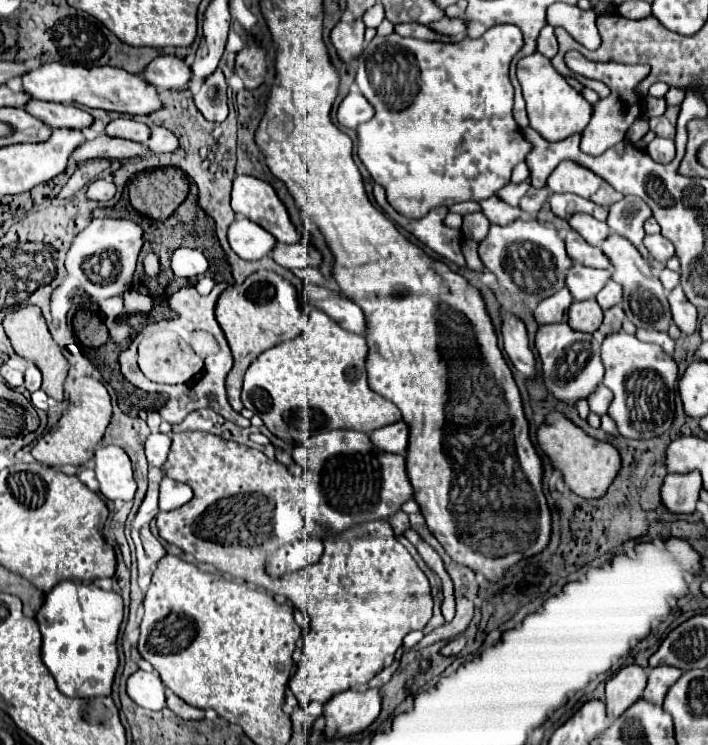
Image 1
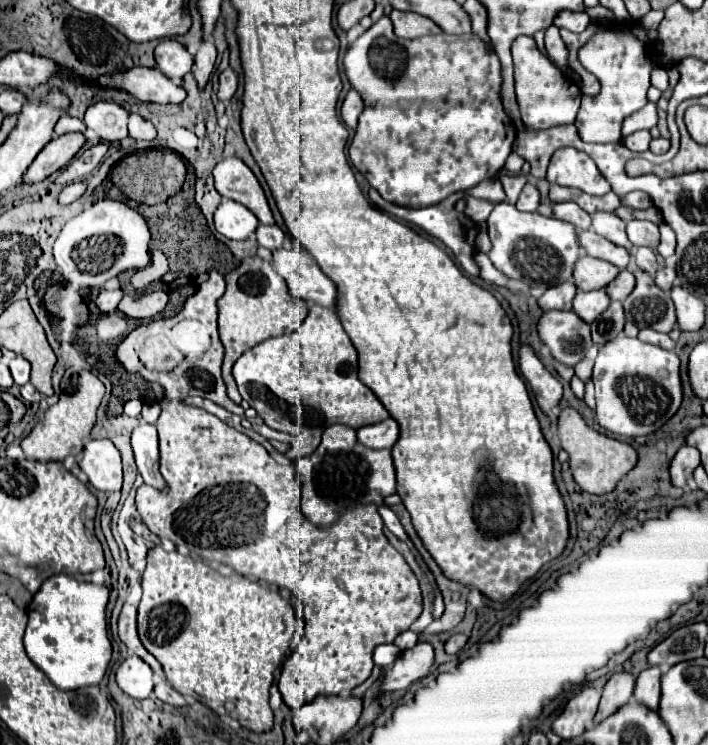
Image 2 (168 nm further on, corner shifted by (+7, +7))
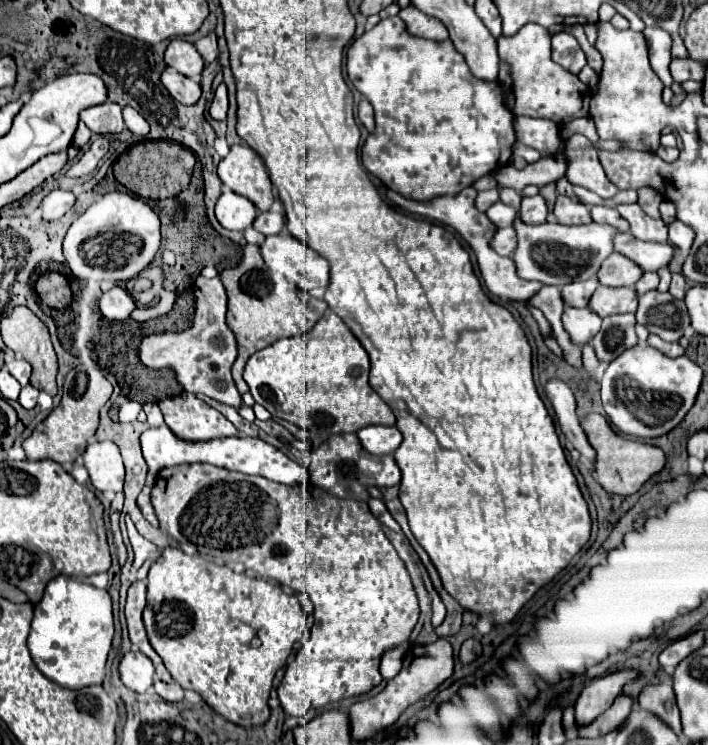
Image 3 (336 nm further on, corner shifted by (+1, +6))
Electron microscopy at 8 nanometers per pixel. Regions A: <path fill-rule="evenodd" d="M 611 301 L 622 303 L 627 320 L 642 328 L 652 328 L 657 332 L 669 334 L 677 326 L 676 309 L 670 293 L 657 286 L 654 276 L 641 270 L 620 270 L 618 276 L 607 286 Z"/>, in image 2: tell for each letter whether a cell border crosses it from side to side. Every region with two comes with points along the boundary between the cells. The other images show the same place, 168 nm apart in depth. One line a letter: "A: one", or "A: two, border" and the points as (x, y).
A: two, border (632, 270), (635, 284), (623, 303)

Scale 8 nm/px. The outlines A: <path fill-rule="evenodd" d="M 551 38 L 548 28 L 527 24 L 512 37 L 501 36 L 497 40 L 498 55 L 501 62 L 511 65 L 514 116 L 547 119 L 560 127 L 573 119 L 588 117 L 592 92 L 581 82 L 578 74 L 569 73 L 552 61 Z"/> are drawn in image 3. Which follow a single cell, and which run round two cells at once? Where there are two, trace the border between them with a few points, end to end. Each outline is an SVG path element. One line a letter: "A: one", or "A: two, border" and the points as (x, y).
A: one

